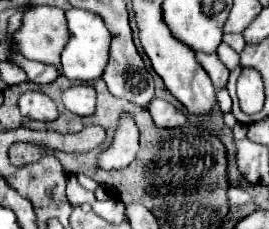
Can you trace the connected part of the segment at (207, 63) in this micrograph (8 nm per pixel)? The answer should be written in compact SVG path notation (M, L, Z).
M197 52L197 60L199 64L205 68L205 72L209 74L213 86L219 90L219 88L225 88L227 84L227 78L229 78L229 70L225 68L225 64L219 60L219 56L213 52L213 54L203 54L203 52Z

